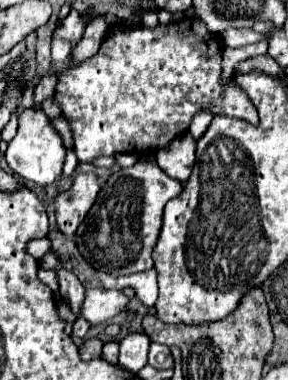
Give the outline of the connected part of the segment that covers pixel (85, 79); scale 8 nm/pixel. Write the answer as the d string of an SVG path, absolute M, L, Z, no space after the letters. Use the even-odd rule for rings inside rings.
M188 17L172 25L158 25L154 29L148 29L144 25L130 29L124 23L112 25L98 53L88 61L70 71L66 69L70 65L70 59L66 63L52 63L50 73L56 73L60 77L54 97L62 107L62 115L68 117L70 129L74 131L74 153L78 161L92 163L94 159L104 155L128 151L142 153L150 147L152 151L158 151L178 135L184 135L192 117L202 107L210 107L214 115L240 117L250 121L252 125L258 123L258 113L248 95L240 87L236 87L232 79L228 83L222 83L220 61L222 45L218 41L218 35L206 31L206 25L200 19Z

